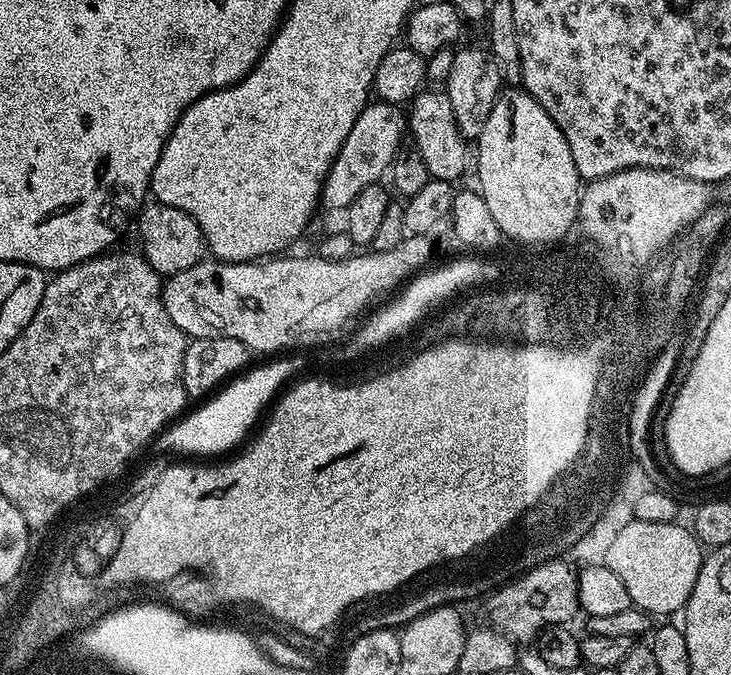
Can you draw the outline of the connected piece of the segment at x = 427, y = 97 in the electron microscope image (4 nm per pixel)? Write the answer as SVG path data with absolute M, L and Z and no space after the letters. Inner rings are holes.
M421 90L412 97L410 109L406 116L406 128L414 139L414 147L422 154L426 170L433 180L459 181L458 178L470 168L470 148L466 138L461 134L458 122L452 116L452 107L448 93L444 90ZM432 91L432 92L428 92Z

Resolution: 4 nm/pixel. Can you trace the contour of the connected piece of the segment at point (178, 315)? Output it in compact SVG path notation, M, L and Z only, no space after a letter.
M408 234L405 235L402 242L398 242L398 246L394 246L394 250L386 250L385 252L368 250L365 251L368 252L365 256L353 254L347 256L344 260L327 260L318 254L312 254L312 256L288 256L289 254L284 254L279 258L265 259L263 263L249 262L246 264L230 264L226 260L205 258L201 260L200 263L190 266L190 270L182 270L178 274L167 277L167 279L163 281L162 287L164 289L166 314L170 314L170 322L174 322L174 326L178 326L178 330L182 330L184 335L192 340L205 340L206 338L238 338L238 342L242 342L248 348L249 353L252 354L256 354L256 352L278 352L274 354L284 354L289 351L287 348L312 348L315 344L320 344L319 346L328 346L337 339L335 336L338 335L343 328L349 327L348 329L351 329L353 325L376 304L374 303L375 300L381 299L380 301L383 301L385 297L388 296L386 295L387 292L390 292L389 294L395 293L401 285L411 280L418 272L429 267L430 262L428 262L428 259L432 256L432 244L430 241L431 239L429 239L428 236L414 236Z

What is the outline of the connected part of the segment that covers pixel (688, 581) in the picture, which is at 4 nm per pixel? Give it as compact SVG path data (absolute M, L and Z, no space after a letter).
M632 519L615 535L604 563L622 578L622 586L626 586L635 607L653 617L668 618L671 612L679 613L688 603L704 557L702 545L691 527L683 528L680 522Z

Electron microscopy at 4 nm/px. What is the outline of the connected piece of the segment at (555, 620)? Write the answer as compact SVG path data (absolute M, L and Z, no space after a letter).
M567 559L548 560L527 569L525 576L509 579L487 597L488 620L493 629L505 632L517 642L535 641L540 629L552 624L567 625L581 611L578 572Z

